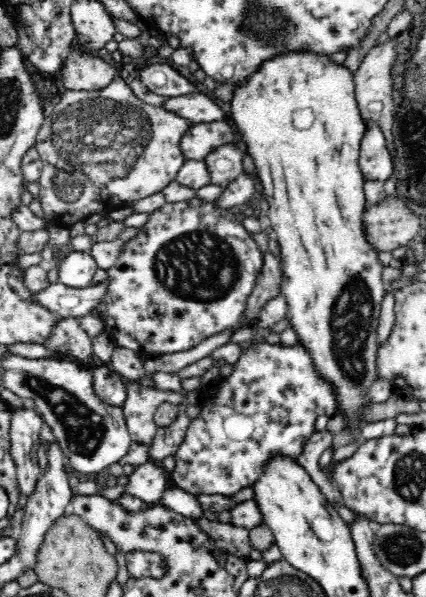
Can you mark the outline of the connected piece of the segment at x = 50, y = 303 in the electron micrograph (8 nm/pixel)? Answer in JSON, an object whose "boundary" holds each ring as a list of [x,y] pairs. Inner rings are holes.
{"boundary":[[[107,280],[105,284],[83,288],[73,288],[58,281],[41,291],[34,292],[31,299],[59,316],[80,318],[89,314],[103,301],[106,290]]]}

